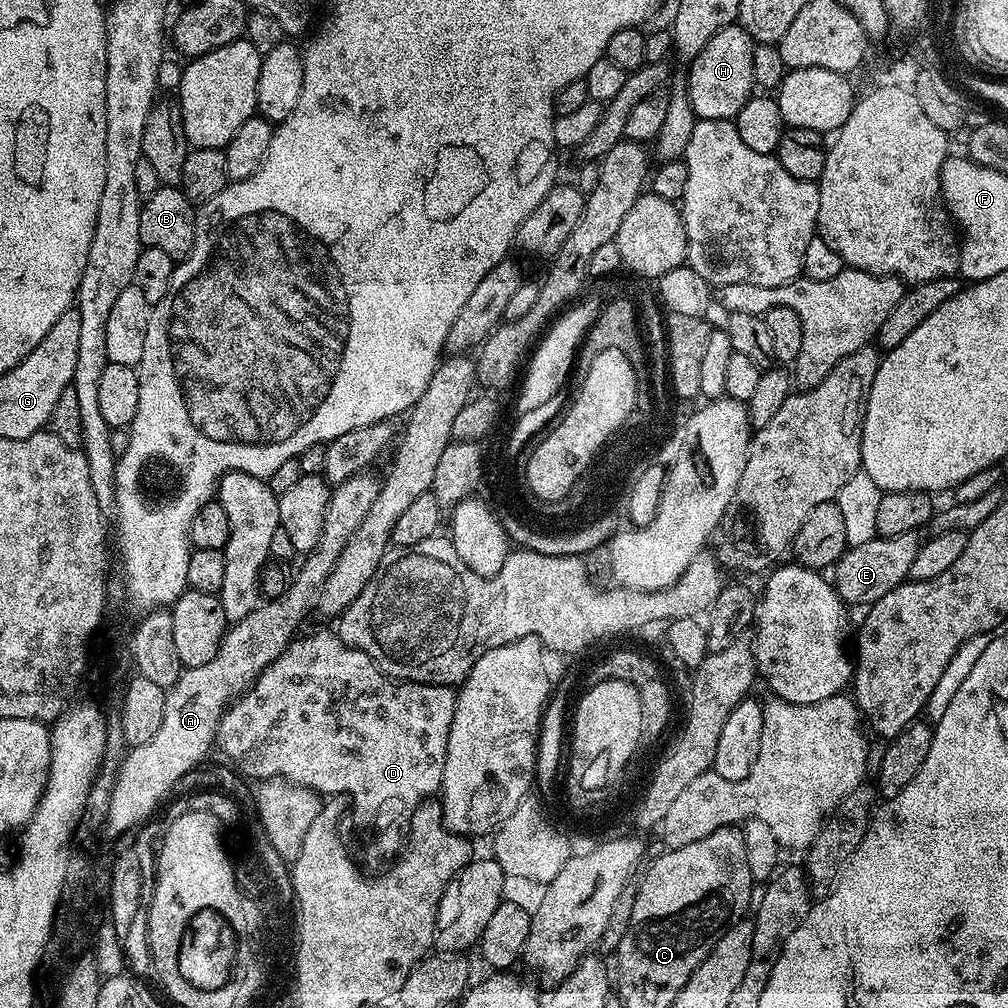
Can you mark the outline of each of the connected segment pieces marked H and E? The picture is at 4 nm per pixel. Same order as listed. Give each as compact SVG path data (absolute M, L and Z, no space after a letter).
M739 23L720 28L710 42L688 65L686 87L692 109L701 120L732 120L742 110L742 106L753 95L752 67L754 54L752 35L741 28Z
M920 532L898 534L862 542L862 546L851 546L843 552L834 565L836 580L834 587L845 605L864 604L871 606L875 600L890 594L899 584L909 579L908 571L914 566L914 558L922 543Z

